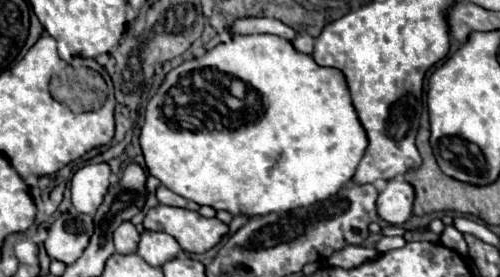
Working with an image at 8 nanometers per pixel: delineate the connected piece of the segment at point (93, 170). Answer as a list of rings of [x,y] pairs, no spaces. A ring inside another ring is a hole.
[[[89,164],[75,172],[71,182],[71,200],[79,212],[89,216],[95,214],[107,194],[109,174],[111,170],[107,164]]]

